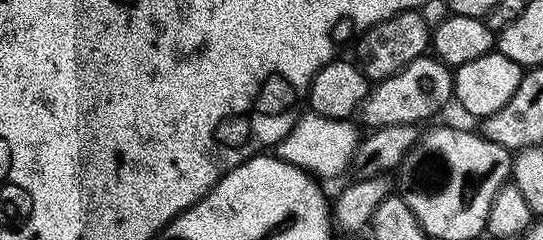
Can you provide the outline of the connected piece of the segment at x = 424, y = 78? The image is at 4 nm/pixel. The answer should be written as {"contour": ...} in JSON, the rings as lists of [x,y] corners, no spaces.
{"contour":[[[422,56],[411,60],[398,74],[384,78],[370,89],[369,95],[359,107],[359,118],[367,127],[376,128],[387,125],[414,125],[428,123],[454,97],[454,71],[436,56]]]}

